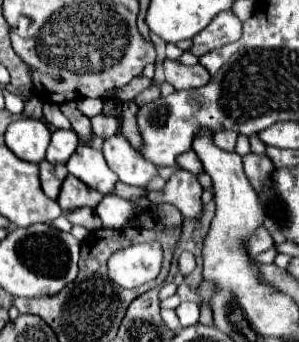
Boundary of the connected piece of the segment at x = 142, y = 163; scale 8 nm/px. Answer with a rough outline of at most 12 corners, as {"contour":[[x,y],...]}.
{"contour":[[125,136],[105,140],[103,154],[123,184],[147,188],[159,168]]}

